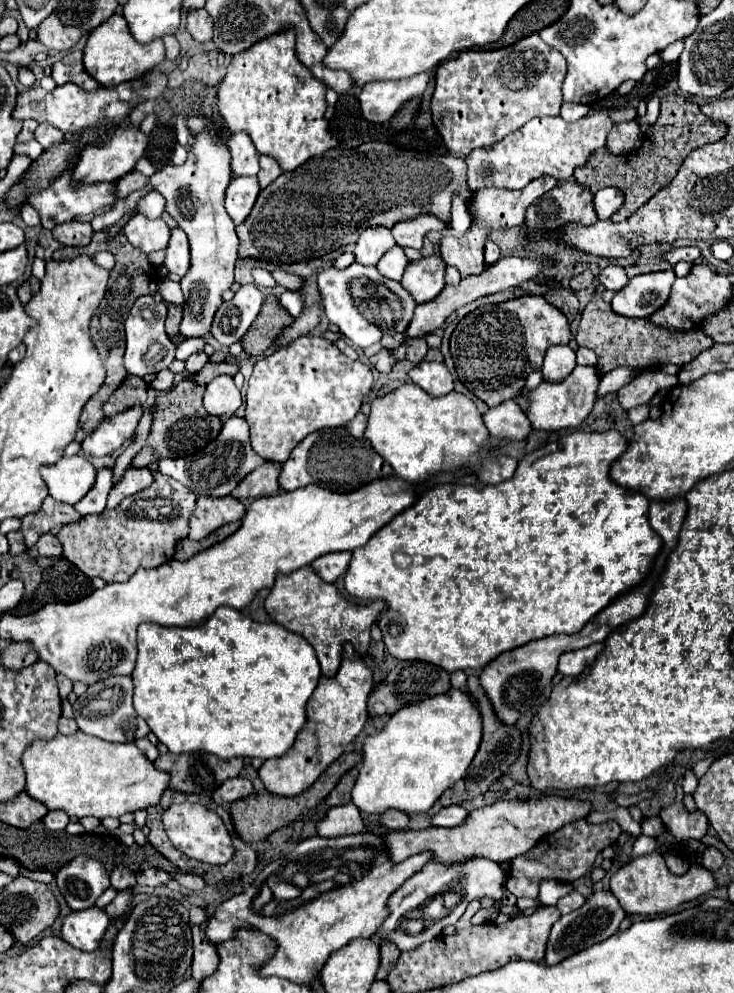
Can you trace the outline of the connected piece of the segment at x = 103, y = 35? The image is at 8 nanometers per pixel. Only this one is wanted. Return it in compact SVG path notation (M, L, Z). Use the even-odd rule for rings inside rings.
M113 15L103 25L99 25L87 39L87 45L83 49L83 65L85 71L101 85L101 87L115 87L125 81L139 79L147 71L159 67L165 61L165 49L163 41L153 41L151 45L139 45L123 21L121 15Z

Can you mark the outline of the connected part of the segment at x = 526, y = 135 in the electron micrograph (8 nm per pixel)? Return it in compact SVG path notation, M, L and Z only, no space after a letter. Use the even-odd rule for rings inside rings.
M605 111L591 113L587 117L581 117L575 123L567 123L559 115L531 119L515 133L503 137L499 143L485 149L473 149L473 153L465 157L467 187L471 191L483 189L483 187L519 191L523 189L523 185L543 175L555 177L557 181L571 181L575 169L587 165L589 157L597 149L605 147L605 139L613 125L615 125L613 119Z

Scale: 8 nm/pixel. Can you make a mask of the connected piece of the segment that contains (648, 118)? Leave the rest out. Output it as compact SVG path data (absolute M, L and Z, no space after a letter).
M651 99L651 107L647 109L647 115L643 119L637 119L639 125L655 125L659 119L659 99Z

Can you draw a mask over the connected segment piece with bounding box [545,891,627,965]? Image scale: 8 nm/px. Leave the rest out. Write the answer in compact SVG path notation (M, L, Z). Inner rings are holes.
M595 891L591 897L587 897L583 907L571 911L567 915L561 915L561 919L553 925L551 935L549 935L549 943L547 943L545 963L555 965L581 949L587 949L595 943L605 941L607 937L611 937L619 929L619 923L625 919L625 915L627 913L623 911L623 907L619 905L617 897L611 891Z

